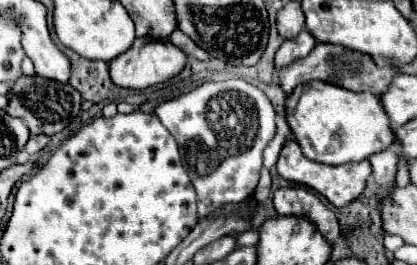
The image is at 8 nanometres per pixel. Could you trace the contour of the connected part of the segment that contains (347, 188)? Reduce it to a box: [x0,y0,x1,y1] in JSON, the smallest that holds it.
[277,140,371,206]

